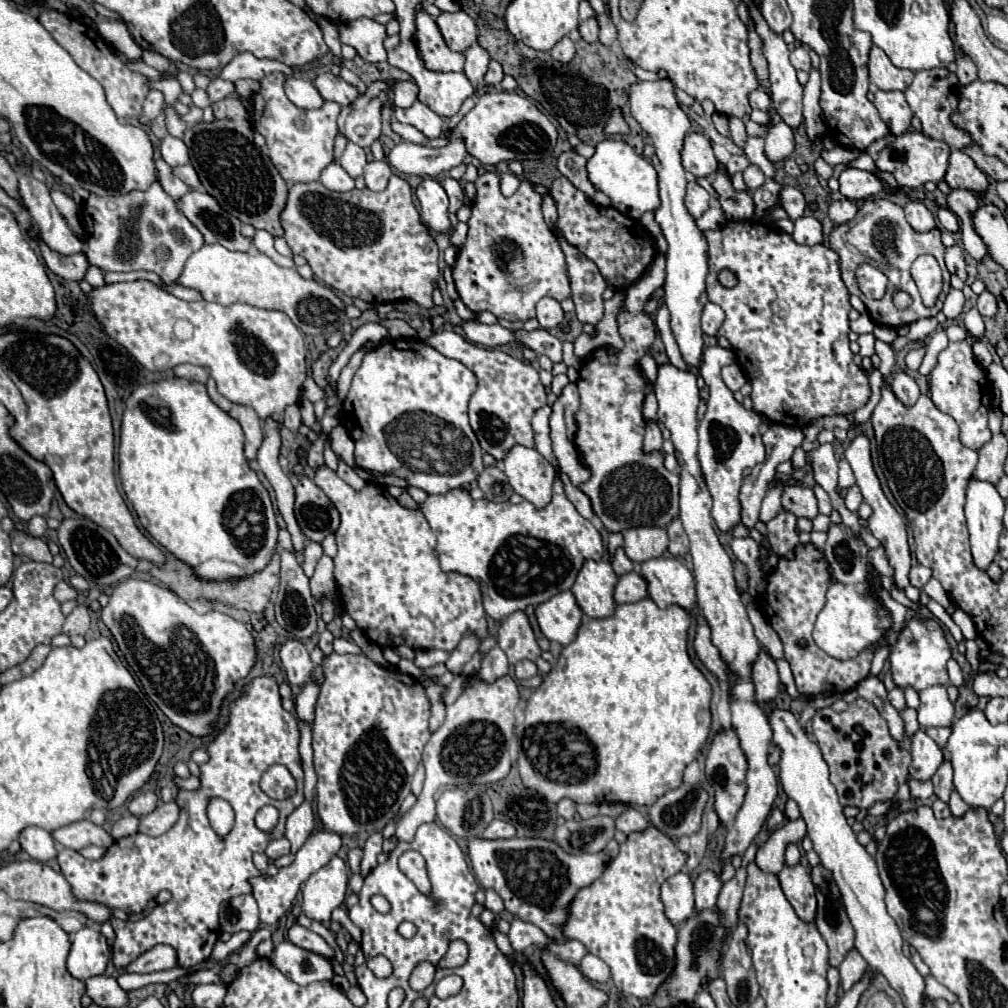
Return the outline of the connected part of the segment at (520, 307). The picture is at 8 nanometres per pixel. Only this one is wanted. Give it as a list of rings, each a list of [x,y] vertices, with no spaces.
[[[494,172],[476,178],[476,198],[468,220],[468,236],[452,266],[458,296],[472,312],[488,310],[496,318],[526,322],[534,318],[534,306],[540,298],[550,296],[558,302],[570,298],[564,252],[546,226],[540,204],[542,196],[528,178],[522,178],[520,188],[510,198],[502,196]]]

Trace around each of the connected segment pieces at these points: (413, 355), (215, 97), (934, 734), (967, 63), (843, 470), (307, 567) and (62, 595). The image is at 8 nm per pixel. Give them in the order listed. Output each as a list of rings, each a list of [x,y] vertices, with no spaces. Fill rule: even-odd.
[[[384,340],[368,350],[360,368],[352,378],[350,392],[344,400],[340,420],[356,444],[356,464],[378,474],[392,474],[404,478],[410,486],[422,488],[428,494],[446,494],[454,488],[464,488],[478,478],[482,464],[480,444],[468,424],[468,398],[476,392],[478,380],[472,370],[454,358],[446,358],[436,348],[420,342],[420,352],[408,340]]]
[[[212,80],[210,86],[206,88],[206,94],[210,98],[210,102],[218,102],[222,98],[226,98],[228,94],[234,94],[234,84],[226,82],[226,80]]]
[[[928,728],[928,730],[926,730],[926,734],[928,734],[938,746],[944,746],[944,744],[946,744],[950,732],[952,732],[950,728]]]
[[[954,44],[954,50],[956,50],[956,78],[958,78],[958,84],[960,86],[968,86],[972,84],[978,76],[976,76],[976,66],[974,62],[964,54],[964,50],[960,50],[960,46]]]
[[[840,460],[838,464],[840,464],[838,486],[840,486],[840,488],[844,488],[844,490],[848,490],[850,486],[854,486],[854,484],[856,484],[856,478],[854,478],[854,474],[852,474],[852,468],[848,466],[848,462],[846,462],[846,460]]]
[[[308,542],[308,544],[306,544],[306,548],[304,548],[304,562],[302,562],[302,568],[304,568],[304,574],[306,574],[308,578],[312,578],[312,574],[314,574],[314,566],[316,566],[316,562],[320,560],[322,554],[324,554],[324,550],[322,550],[322,546],[320,546],[318,542]]]
[[[58,582],[56,588],[54,588],[54,598],[56,598],[58,602],[66,602],[66,600],[76,600],[78,594],[76,594],[76,590],[74,590],[70,584]]]

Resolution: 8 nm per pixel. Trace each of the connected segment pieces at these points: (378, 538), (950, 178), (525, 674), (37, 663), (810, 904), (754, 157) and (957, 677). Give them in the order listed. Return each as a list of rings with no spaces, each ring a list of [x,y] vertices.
[[[322,466],[316,470],[316,476],[314,476],[314,482],[324,490],[324,494],[332,500],[332,504],[336,506],[336,510],[340,512],[340,526],[336,530],[336,544],[338,544],[338,554],[334,558],[334,578],[336,578],[336,586],[338,586],[338,592],[342,596],[342,602],[344,602],[344,610],[354,618],[356,626],[378,646],[388,646],[388,648],[396,648],[396,646],[410,646],[414,650],[432,650],[432,648],[440,648],[440,650],[448,650],[452,652],[460,638],[466,634],[466,632],[476,632],[478,638],[486,638],[488,636],[488,630],[486,630],[486,612],[484,608],[480,608],[480,586],[474,578],[466,576],[466,574],[458,574],[458,572],[444,572],[440,570],[438,566],[438,556],[436,556],[436,536],[432,534],[432,528],[428,524],[428,520],[424,518],[424,514],[420,510],[408,510],[404,506],[400,506],[396,502],[396,498],[392,498],[386,490],[386,486],[382,484],[366,484],[364,490],[356,492],[352,490],[344,480],[340,480],[336,476],[336,472],[332,472],[330,468]]]
[[[952,150],[950,152],[950,162],[948,162],[948,170],[946,170],[946,178],[950,188],[964,188],[964,190],[978,190],[978,192],[986,192],[988,180],[986,174],[972,162],[972,158],[968,158],[968,154],[960,152],[960,150]]]
[[[520,660],[514,670],[516,670],[516,678],[532,678],[538,674],[538,668],[532,660]]]
[[[44,644],[36,646],[36,648],[32,650],[30,658],[28,658],[26,662],[22,662],[22,664],[20,664],[20,672],[22,672],[22,676],[32,674],[34,670],[38,670],[38,668],[44,664],[44,660],[46,660],[48,652],[50,652],[50,646],[44,646]]]
[[[798,864],[794,868],[784,866],[778,878],[798,918],[812,924],[816,920],[816,890],[810,880],[810,874],[804,870],[802,864]]]
[[[748,138],[746,140],[746,148],[744,148],[744,154],[748,156],[748,160],[752,164],[756,164],[766,178],[774,178],[776,170],[772,166],[772,162],[764,156],[764,140],[762,138]]]
[[[954,658],[948,660],[948,674],[950,674],[950,684],[960,686],[962,684],[962,670]]]

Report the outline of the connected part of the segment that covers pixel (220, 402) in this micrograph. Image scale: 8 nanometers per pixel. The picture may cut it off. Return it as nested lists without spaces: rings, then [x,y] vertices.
[[[212,378],[206,382],[206,388],[208,388],[208,396],[212,398],[212,402],[240,422],[240,426],[242,426],[242,430],[244,430],[244,436],[246,436],[244,454],[246,454],[248,460],[254,460],[254,458],[256,458],[256,452],[258,452],[258,448],[260,448],[260,444],[262,444],[262,438],[264,438],[264,434],[262,434],[262,424],[260,424],[258,414],[254,412],[252,406],[244,406],[244,404],[230,402],[230,400],[224,398],[222,394],[218,394],[216,384],[214,384]]]

